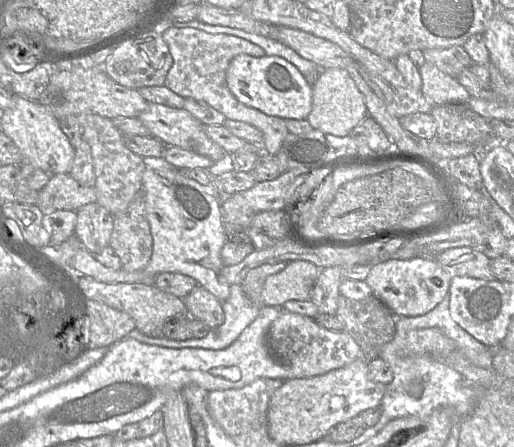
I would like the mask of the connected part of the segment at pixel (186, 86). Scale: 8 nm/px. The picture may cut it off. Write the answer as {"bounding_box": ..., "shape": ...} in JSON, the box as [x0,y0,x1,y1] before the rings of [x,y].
{"bounding_box":[161,27,289,155],"shape":[[[169,27],[161,35],[173,59],[164,86],[184,98],[206,102],[229,120],[246,122],[258,128],[263,133],[262,151],[276,155],[289,133],[284,119],[268,116],[255,108],[244,105],[234,97],[226,83],[226,71],[235,56],[247,54],[262,57],[265,55],[264,50],[243,38],[227,34],[211,34],[194,28]]]}

